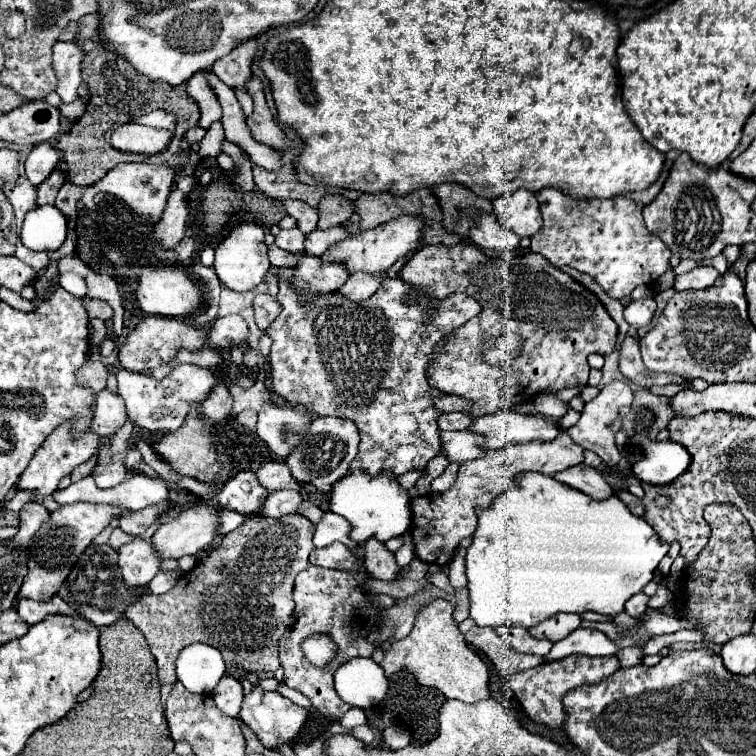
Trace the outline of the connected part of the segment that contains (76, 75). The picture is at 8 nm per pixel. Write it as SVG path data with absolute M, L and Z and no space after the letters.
M56 42L52 48L52 68L58 78L56 92L62 102L74 102L78 98L76 90L82 82L80 78L80 62L82 50L74 42Z

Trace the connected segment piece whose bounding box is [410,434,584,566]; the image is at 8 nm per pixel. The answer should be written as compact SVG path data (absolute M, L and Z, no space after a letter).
M560 434L552 442L526 442L526 444L506 446L500 450L488 450L482 458L460 464L458 478L446 492L416 496L410 504L412 542L414 542L416 556L424 562L438 564L438 566L448 564L458 542L462 538L470 538L478 526L474 508L486 508L496 494L512 488L516 484L516 476L522 472L532 470L544 476L552 476L556 472L580 464L582 460L584 460L582 448L576 442L572 442L568 434Z

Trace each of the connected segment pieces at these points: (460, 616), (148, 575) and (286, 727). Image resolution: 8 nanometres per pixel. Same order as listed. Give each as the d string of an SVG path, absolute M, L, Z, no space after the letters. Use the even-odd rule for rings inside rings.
M462 588L458 600L460 600L460 604L458 604L456 610L454 610L454 622L456 622L456 624L460 624L462 620L468 618L468 598L466 598L466 588Z
M134 538L124 544L118 554L122 578L130 586L146 586L160 572L162 558L156 554L156 546L152 546L150 538Z
M254 686L254 690L248 696L244 696L242 710L240 710L240 720L256 732L256 736L262 740L266 748L274 748L280 742L292 742L298 736L306 716L308 710L304 710L302 706L294 704L292 700L288 700L278 692L266 692L260 686Z

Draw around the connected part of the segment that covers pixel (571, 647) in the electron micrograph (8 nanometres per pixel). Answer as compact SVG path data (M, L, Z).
M576 628L566 638L554 642L550 654L544 656L544 662L554 662L566 658L570 654L586 654L586 656L612 656L618 652L618 646L608 640L608 636L600 630Z

